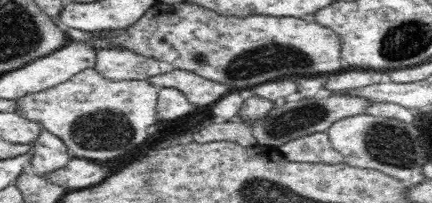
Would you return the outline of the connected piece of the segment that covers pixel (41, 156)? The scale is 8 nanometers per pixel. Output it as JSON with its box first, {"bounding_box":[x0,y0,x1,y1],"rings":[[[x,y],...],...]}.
{"bounding_box":[31,129,72,177],"rings":[[[42,129],[33,146],[36,152],[31,165],[37,176],[46,177],[49,173],[66,167],[72,158],[66,144],[48,130]]]}

